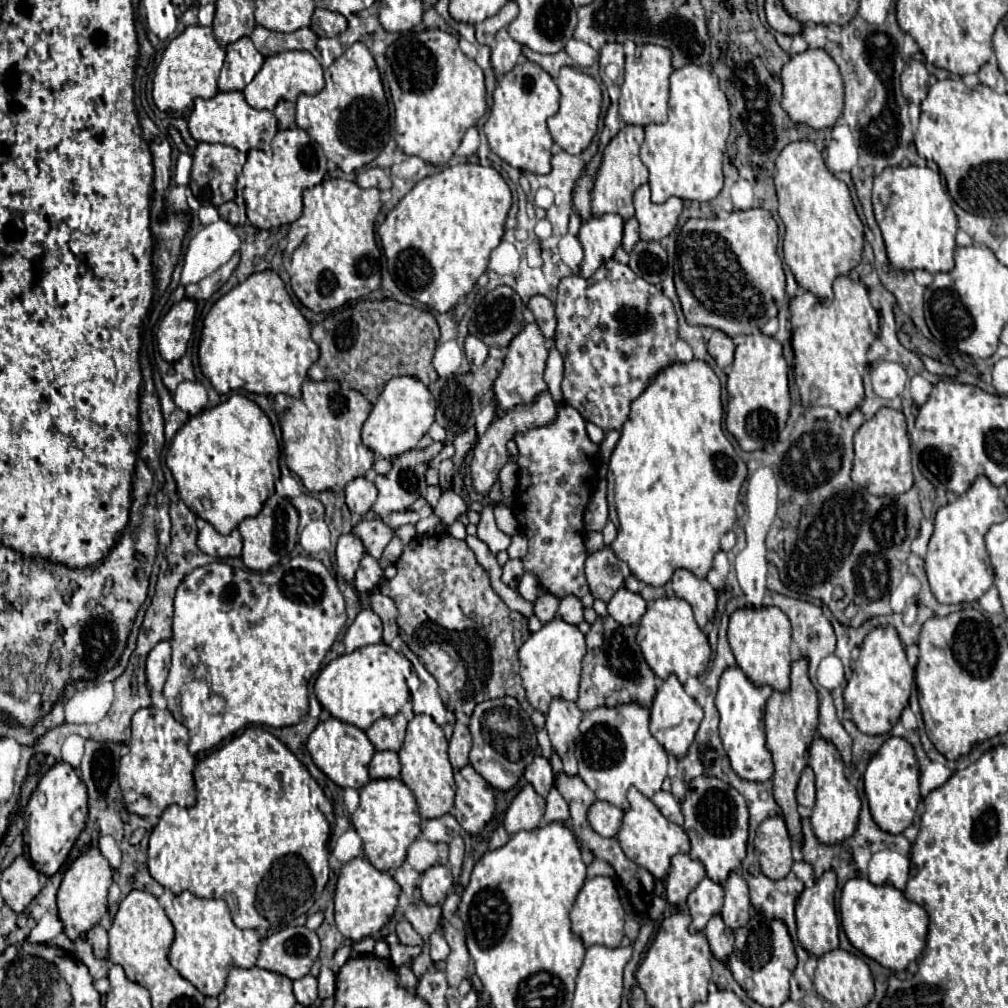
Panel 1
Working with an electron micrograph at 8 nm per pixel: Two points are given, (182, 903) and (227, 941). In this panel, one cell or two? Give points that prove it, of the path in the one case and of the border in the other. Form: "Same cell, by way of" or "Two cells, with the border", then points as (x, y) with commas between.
Same cell, by way of (202, 926)

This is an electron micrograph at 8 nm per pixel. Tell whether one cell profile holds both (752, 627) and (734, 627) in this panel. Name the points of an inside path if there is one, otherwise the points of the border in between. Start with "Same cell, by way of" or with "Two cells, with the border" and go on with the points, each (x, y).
Same cell, by way of (741, 633)

